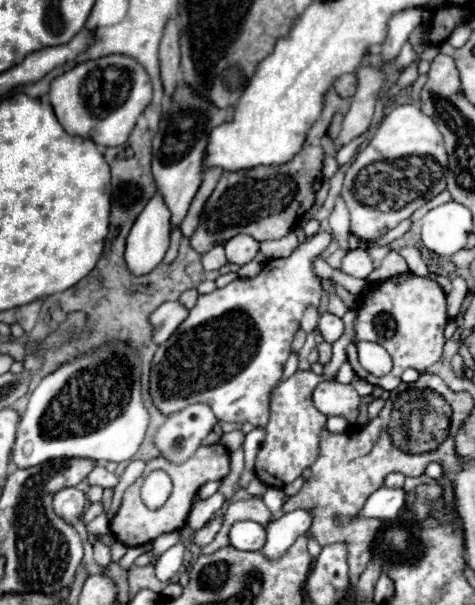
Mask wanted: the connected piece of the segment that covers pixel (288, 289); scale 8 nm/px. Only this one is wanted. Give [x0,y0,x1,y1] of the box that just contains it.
[151,232,333,428]

